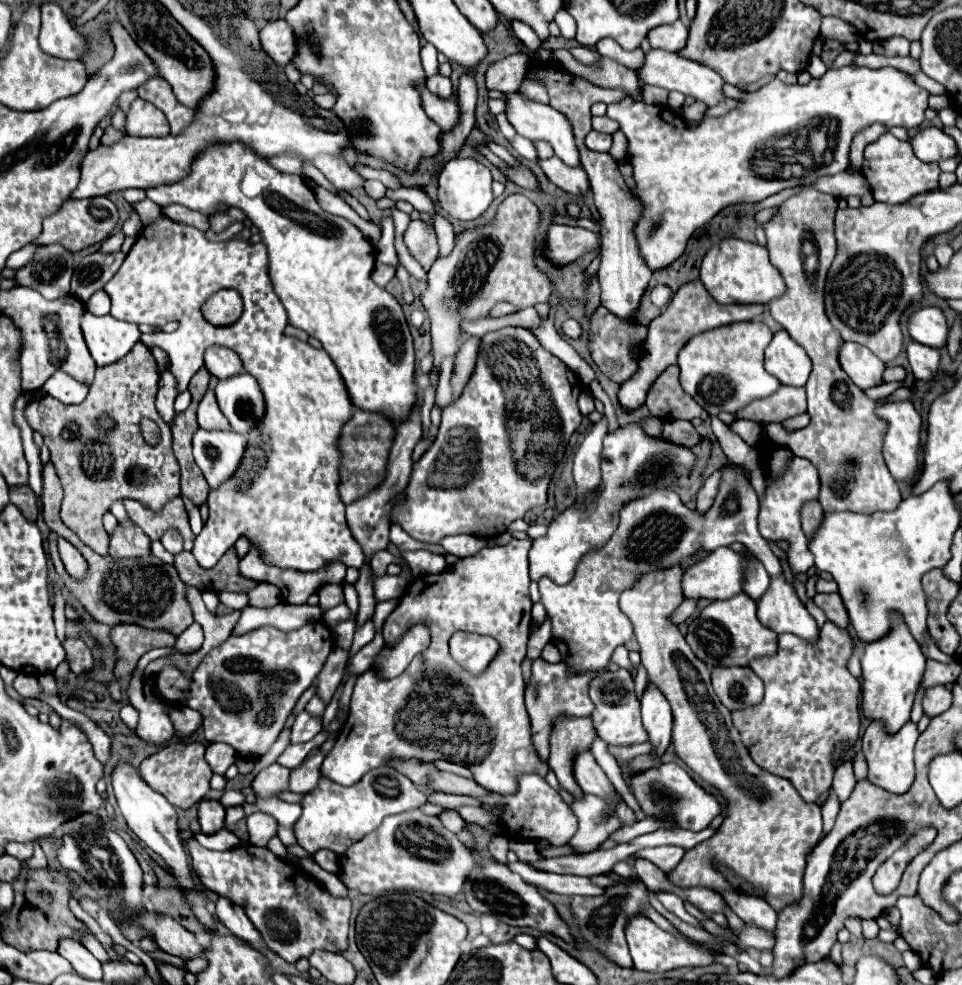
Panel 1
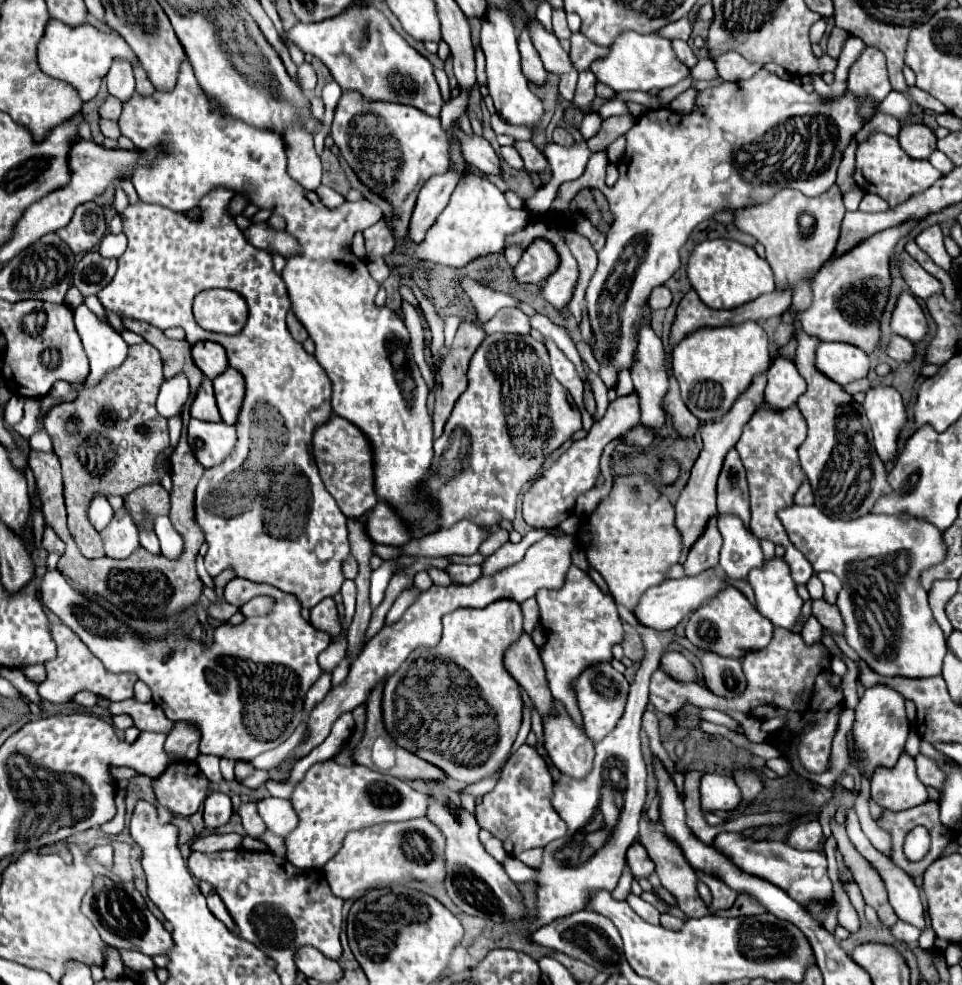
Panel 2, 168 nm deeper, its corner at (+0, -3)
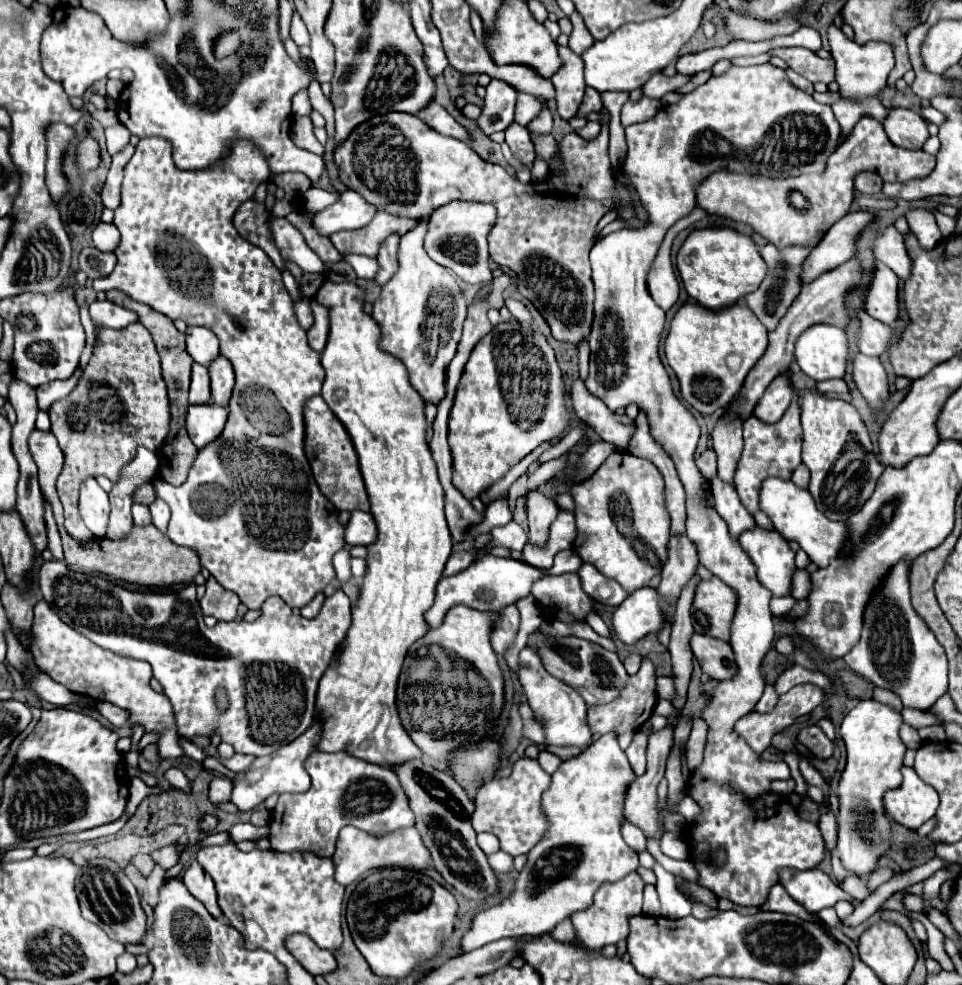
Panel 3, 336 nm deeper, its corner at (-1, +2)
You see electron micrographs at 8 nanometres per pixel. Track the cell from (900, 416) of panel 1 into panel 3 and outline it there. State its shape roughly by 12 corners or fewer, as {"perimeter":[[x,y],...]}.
{"perimeter":[[855,354],[851,376],[873,408],[889,398],[879,358]]}

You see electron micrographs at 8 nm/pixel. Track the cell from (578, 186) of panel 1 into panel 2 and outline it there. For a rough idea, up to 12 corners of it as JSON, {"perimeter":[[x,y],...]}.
{"perimeter":[[516,141],[514,147],[524,167],[542,173],[548,167],[544,155],[532,141]]}

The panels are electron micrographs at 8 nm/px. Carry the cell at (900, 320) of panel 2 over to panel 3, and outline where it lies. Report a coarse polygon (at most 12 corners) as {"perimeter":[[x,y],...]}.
{"perimeter":[[877,260],[863,306],[887,326],[897,322],[899,278]]}

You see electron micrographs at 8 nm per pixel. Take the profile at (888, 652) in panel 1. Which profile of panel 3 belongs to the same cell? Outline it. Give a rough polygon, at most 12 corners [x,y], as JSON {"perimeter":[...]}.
{"perimeter":[[859,702],[841,724],[837,854],[869,880],[891,848],[901,714]]}

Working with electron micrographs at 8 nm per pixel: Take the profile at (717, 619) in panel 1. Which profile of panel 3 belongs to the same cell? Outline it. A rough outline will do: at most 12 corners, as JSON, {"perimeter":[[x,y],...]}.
{"perimeter":[[715,576],[695,588],[695,632],[727,642],[737,596]]}

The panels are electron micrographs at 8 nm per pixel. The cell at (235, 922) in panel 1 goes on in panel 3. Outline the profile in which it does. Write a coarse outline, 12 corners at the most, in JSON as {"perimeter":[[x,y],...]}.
{"perimeter":[[191,860],[181,878],[187,890],[203,902],[213,918],[223,912],[217,904],[213,878]]}

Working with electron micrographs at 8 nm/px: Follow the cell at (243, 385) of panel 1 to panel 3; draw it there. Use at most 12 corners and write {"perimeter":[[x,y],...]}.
{"perimeter":[[231,362],[209,364],[211,400],[227,406],[235,384]]}

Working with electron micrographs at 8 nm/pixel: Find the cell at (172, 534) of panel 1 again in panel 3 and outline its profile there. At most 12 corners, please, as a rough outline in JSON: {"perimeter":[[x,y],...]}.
{"perimeter":[[157,498],[149,504],[153,524],[167,534],[171,516],[167,502]]}

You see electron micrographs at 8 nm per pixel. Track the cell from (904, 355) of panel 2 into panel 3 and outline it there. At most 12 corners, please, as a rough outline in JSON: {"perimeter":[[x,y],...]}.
{"perimeter":[[857,310],[859,352],[881,356],[891,346],[893,328]]}

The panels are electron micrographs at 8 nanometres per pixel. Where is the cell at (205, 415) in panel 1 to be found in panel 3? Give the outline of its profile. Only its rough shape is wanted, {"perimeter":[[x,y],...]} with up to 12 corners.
{"perimeter":[[201,364],[191,370],[191,404],[211,402],[209,374]]}

